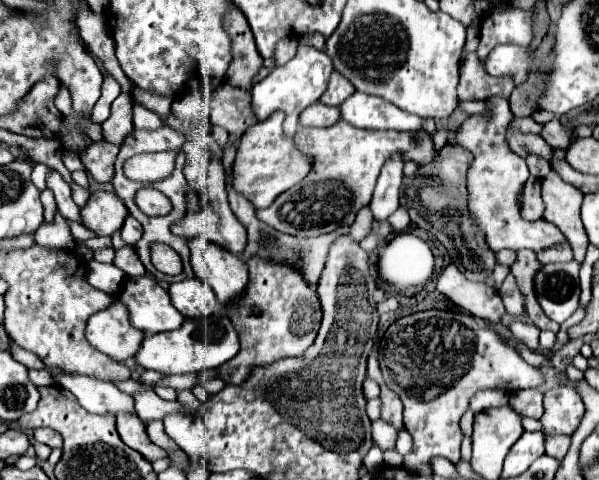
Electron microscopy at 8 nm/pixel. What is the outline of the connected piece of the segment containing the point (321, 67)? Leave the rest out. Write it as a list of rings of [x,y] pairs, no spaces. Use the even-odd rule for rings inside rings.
[[[300,45],[298,47],[298,53],[294,59],[290,59],[286,65],[282,67],[276,67],[272,73],[268,73],[266,79],[258,81],[252,89],[252,107],[258,115],[260,121],[268,119],[274,111],[284,111],[286,113],[286,119],[284,119],[284,133],[286,135],[294,135],[296,133],[296,127],[298,127],[298,117],[300,113],[316,103],[320,99],[320,95],[326,91],[328,87],[328,81],[330,81],[330,73],[334,71],[334,65],[332,65],[332,59],[324,53],[324,51],[318,51],[314,47],[306,47],[306,45]]]

